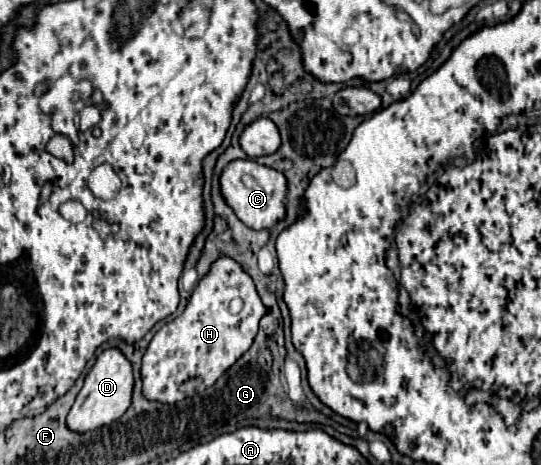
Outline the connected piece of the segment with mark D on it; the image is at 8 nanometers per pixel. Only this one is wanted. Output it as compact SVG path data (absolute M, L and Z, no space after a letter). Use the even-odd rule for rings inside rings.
M107 348L103 350L93 368L89 370L89 374L85 376L85 384L77 394L77 400L67 416L69 428L77 430L77 432L85 432L85 430L95 430L101 428L117 418L121 418L125 414L125 410L131 406L131 394L133 394L133 368L131 362L125 358L125 354L119 348Z

